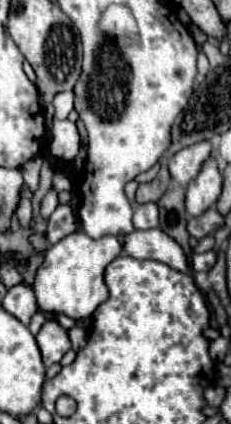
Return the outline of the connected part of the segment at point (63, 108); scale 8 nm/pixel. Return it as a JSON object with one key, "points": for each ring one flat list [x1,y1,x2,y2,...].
{"points":[[63,91,55,97,55,117,57,119,67,119,69,113,73,111,73,99,75,99,75,93,73,91]]}

